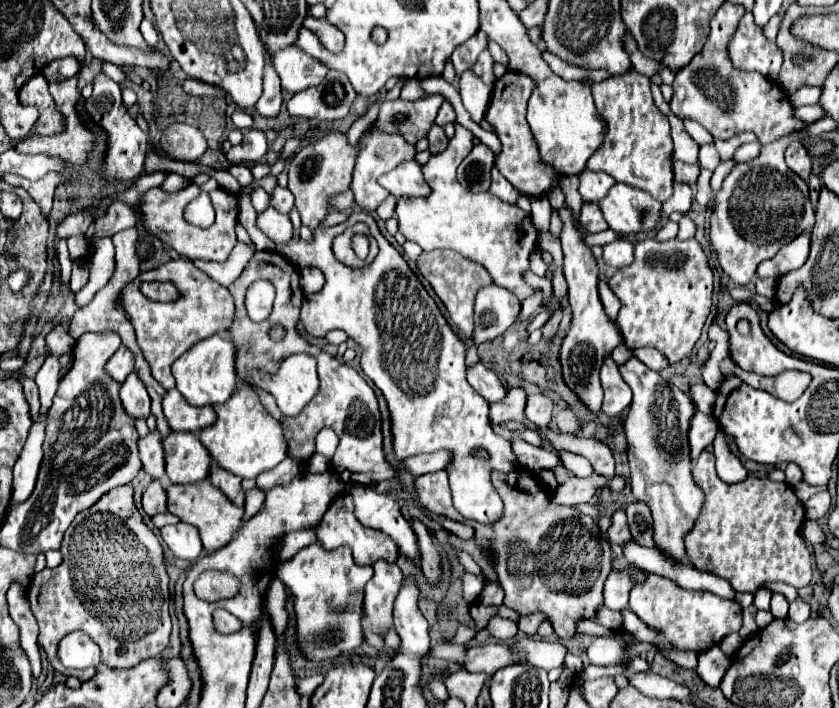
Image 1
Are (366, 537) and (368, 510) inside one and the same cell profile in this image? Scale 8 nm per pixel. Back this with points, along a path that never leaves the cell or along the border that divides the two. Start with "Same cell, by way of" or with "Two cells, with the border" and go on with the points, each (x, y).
Two cells, with the border (346, 491), (353, 497), (354, 513), (357, 520), (363, 526), (380, 530), (383, 534), (387, 534), (388, 537), (394, 539), (400, 553)

